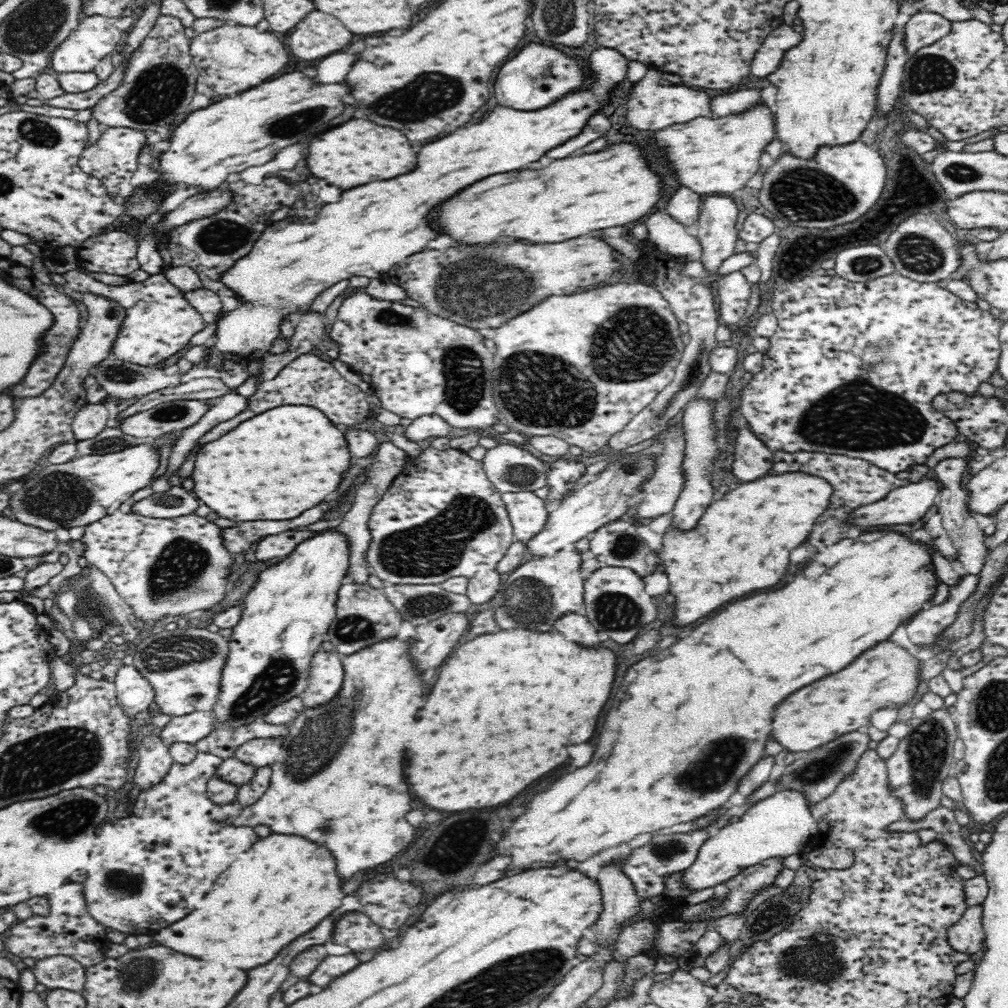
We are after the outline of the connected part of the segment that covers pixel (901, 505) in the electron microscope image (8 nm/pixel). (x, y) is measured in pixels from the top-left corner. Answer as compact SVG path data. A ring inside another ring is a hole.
M929 474L927 477L922 478L918 482L909 482L900 488L891 490L886 498L882 498L878 502L874 502L872 506L870 504L862 504L862 506L854 512L850 512L850 520L852 525L858 527L868 526L882 526L888 524L914 524L918 522L926 512L928 508L937 503L939 491L941 490L940 484L936 478Z

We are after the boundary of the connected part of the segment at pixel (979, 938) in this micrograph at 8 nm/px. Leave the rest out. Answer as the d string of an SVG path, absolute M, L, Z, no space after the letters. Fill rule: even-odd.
M982 905L968 906L962 918L947 930L950 946L958 952L969 955L984 950L985 932L982 919Z

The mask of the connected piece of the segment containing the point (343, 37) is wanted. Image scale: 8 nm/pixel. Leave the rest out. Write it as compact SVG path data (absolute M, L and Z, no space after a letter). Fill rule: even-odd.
M310 12L304 22L290 29L286 44L294 56L302 60L316 60L342 50L352 42L352 32L344 28L334 16L324 12Z

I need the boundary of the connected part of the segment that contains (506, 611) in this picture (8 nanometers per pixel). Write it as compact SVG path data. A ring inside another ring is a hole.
M575 548L560 549L554 554L533 559L521 564L516 570L503 576L498 592L491 598L496 623L500 628L524 626L528 630L550 630L560 615L584 608L584 581L591 575L582 570L585 556Z

